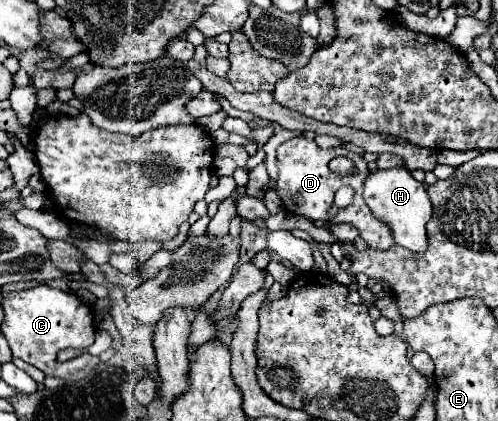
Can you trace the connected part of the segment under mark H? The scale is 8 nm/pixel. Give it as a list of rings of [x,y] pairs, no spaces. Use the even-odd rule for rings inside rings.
[[[394,167],[386,171],[378,169],[370,173],[364,183],[364,201],[370,207],[372,215],[388,225],[396,245],[412,253],[424,253],[428,249],[426,223],[432,217],[432,203],[426,195],[426,185],[416,181],[406,167]]]

